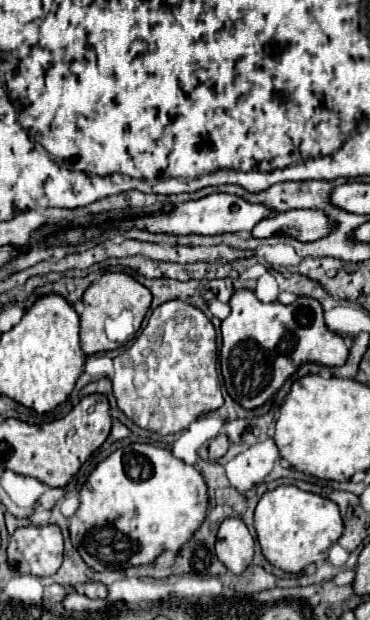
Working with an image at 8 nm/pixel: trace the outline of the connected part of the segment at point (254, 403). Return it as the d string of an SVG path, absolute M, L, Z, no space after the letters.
M248 289L236 291L230 301L230 315L222 321L222 349L220 349L220 365L222 365L222 377L228 395L240 403L246 409L260 407L264 401L272 397L274 391L282 387L282 383L306 361L316 361L320 365L338 367L344 365L348 357L348 347L344 339L336 333L332 333L324 323L324 311L322 305L312 297L298 297L290 305L282 305L280 301L262 303L256 299L256 295Z

